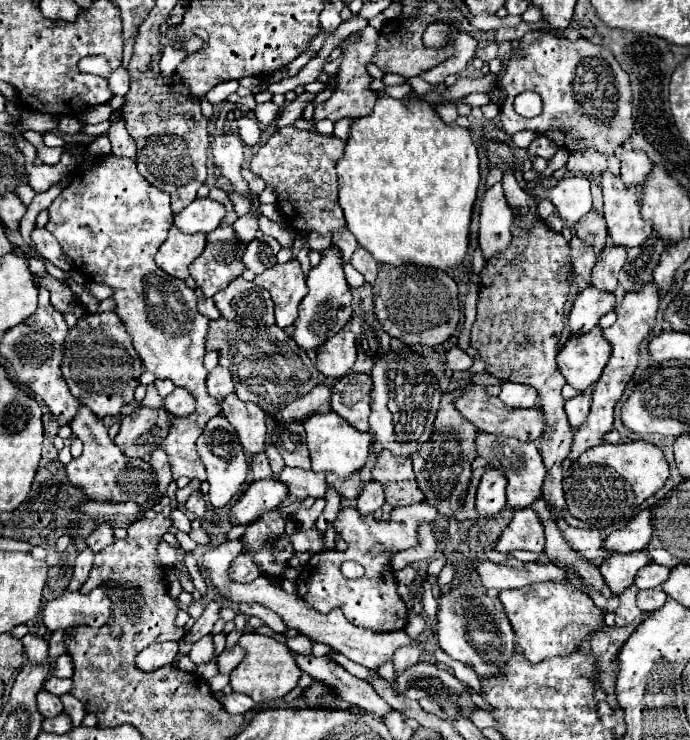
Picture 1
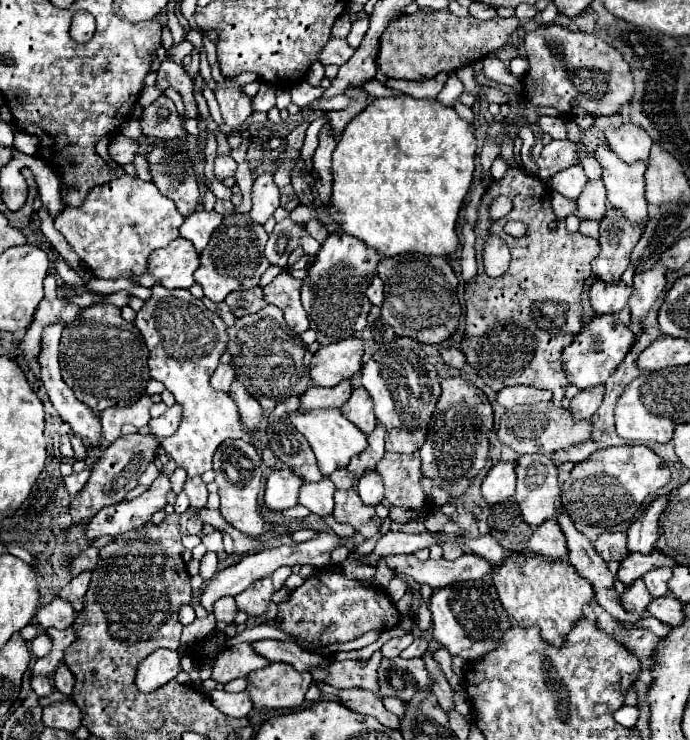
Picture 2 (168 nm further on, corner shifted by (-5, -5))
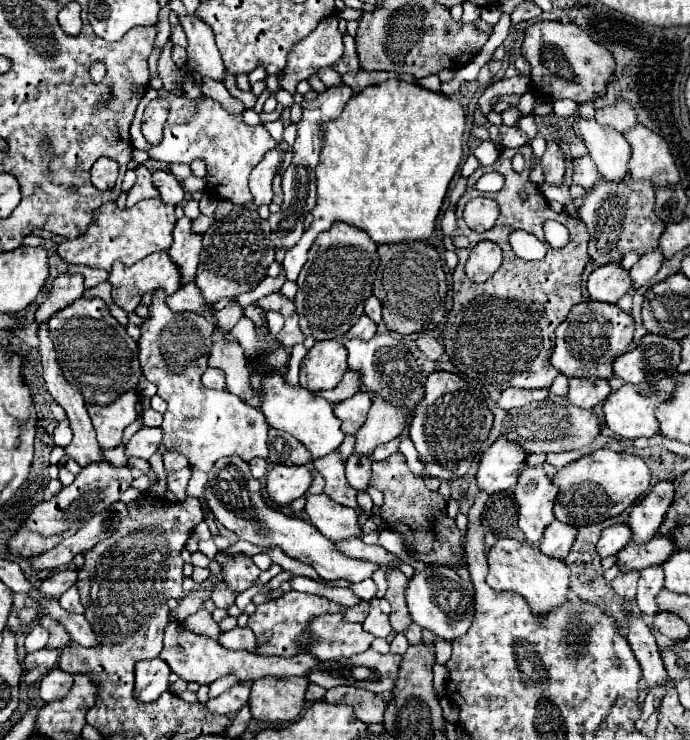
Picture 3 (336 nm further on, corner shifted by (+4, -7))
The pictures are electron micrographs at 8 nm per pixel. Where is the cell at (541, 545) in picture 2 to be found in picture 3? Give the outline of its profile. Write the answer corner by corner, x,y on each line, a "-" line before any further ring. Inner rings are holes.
552,521
546,531
544,531
544,537
542,537
542,543
540,543
540,551
548,557
556,557
556,559
564,559
574,543
578,535
578,529
576,527
570,527
562,521

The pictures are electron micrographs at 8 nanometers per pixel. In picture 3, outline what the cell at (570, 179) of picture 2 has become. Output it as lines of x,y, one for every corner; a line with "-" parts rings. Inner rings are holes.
548,141
548,147
540,159
540,165
548,183
554,183
554,185
562,183
564,169
566,169
566,155
556,141

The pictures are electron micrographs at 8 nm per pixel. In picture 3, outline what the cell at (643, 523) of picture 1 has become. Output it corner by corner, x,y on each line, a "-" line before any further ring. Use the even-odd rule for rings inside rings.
658,481
650,493
644,495
642,501
638,501
628,517
628,525
634,531
634,541
646,543
650,541
660,525
664,523
664,515
672,503
674,497
674,483
672,481

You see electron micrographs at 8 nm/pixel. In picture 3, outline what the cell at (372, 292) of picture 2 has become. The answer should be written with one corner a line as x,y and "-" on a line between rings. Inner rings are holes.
372,295
368,301
366,301
366,309
364,309
364,313
376,323
376,325
380,325
382,323
382,313
380,313
380,301

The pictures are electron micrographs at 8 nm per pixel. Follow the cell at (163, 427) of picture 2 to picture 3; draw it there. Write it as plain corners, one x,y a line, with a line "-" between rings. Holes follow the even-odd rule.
142,427
134,437
126,443
126,457
140,457
140,459
150,459
158,445
162,443
162,429
158,427

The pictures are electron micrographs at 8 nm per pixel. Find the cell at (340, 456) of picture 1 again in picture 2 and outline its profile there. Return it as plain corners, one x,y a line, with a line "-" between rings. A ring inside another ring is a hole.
315,409
315,411
307,411
307,413
291,413
291,421
297,427
297,431
301,431
301,435
309,441
317,463
319,463
319,471
323,475
331,475
335,469
347,467
351,457
355,457
357,453
363,453
367,449
367,437
351,423
347,421
339,409

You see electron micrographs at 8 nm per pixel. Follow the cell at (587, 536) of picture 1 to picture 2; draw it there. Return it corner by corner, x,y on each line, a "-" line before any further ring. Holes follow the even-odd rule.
603,533
593,545
595,545
595,551
605,561
623,561
629,553
625,543
627,543
625,533

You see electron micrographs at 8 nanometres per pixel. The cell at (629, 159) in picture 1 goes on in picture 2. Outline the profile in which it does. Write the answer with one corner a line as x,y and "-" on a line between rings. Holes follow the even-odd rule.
623,125
617,131
607,129
605,135
607,135
607,143
617,153
619,159
623,159
627,163
635,163
635,161
647,163
653,141
643,129
639,129
635,125

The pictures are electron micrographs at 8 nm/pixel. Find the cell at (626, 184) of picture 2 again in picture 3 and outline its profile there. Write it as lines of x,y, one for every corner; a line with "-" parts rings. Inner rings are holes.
576,117
574,133
584,141
590,157
594,159
598,173
606,181
620,181
628,173
630,163
630,145
620,131
612,127
602,127
594,119

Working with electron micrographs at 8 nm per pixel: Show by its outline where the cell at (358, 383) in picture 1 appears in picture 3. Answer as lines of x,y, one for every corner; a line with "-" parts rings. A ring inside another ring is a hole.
358,391
354,397
334,405
334,415
340,419
344,433
356,433
358,427
362,427
362,423
366,421
370,403
372,403
370,393

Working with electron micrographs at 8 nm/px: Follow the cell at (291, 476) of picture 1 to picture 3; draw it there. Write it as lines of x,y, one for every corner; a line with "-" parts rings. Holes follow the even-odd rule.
324,493
306,497
306,513
312,525
334,543
362,535
362,525
358,523
356,511
340,503
334,503

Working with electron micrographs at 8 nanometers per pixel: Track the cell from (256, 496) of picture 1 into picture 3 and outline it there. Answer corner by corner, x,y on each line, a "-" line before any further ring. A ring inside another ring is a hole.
276,465
268,473
268,495
276,505
290,505
294,499
302,497
312,483
312,473
308,467
286,467

